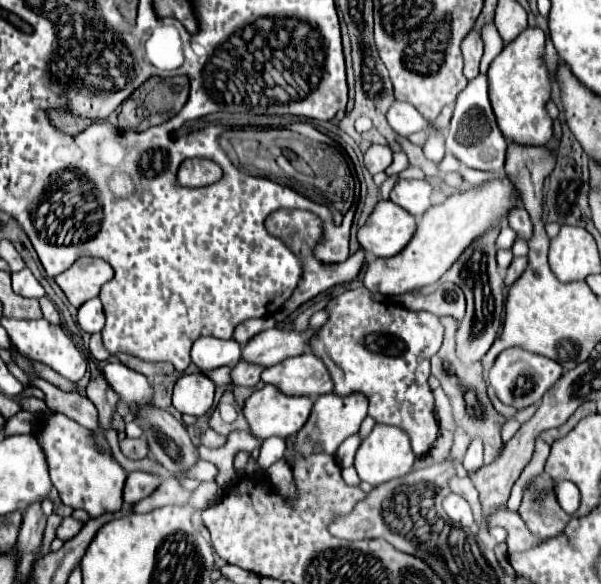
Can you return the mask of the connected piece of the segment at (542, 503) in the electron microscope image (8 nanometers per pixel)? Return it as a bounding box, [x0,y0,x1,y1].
[520,474,570,538]

